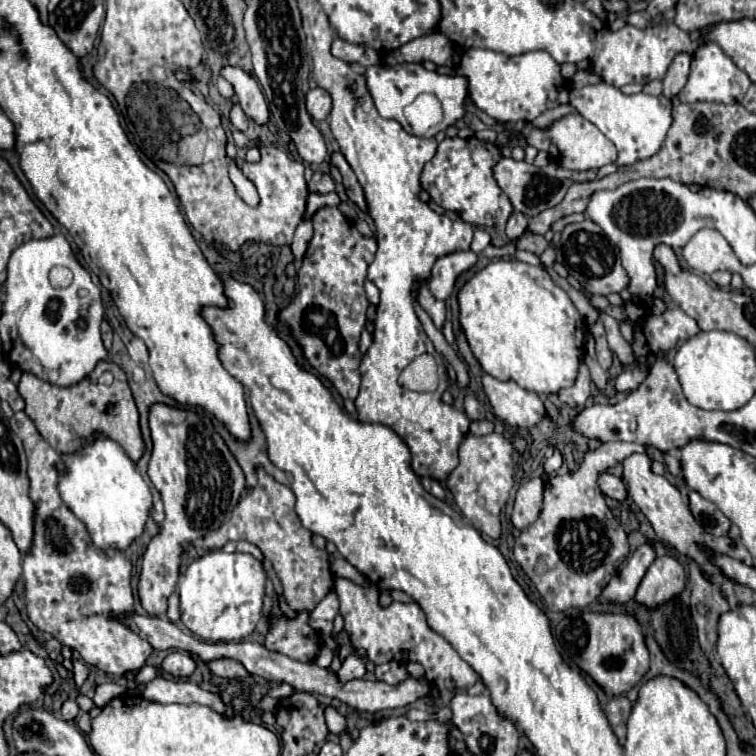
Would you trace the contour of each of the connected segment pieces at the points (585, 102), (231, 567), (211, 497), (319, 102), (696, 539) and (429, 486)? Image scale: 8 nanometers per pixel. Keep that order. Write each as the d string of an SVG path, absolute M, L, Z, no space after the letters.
M599 82L587 84L583 88L571 88L569 104L581 114L585 120L593 122L621 152L617 158L617 166L635 164L637 160L645 160L661 148L665 134L673 122L671 118L671 100L665 96L649 96L649 94L623 94L619 88Z
M223 550L209 552L189 564L179 582L181 622L207 642L239 642L249 636L263 608L265 570L251 554L227 554Z
M153 404L149 408L149 430L153 452L149 458L149 478L161 492L165 504L165 520L161 532L151 540L139 576L139 600L151 616L167 612L167 598L175 590L179 576L179 560L183 554L181 544L193 542L207 532L217 530L229 520L245 490L245 474L237 464L233 452L213 426L207 410L183 410L167 404Z
M313 88L307 94L307 112L315 120L325 120L331 112L331 96L323 88Z
M631 454L621 464L623 464L623 482L627 486L627 492L633 498L633 502L641 508L641 512L647 516L647 520L651 522L655 534L661 540L669 542L677 552L691 556L701 566L703 572L709 572L709 576L713 576L713 580L717 580L717 584L721 584L725 580L725 576L711 564L709 556L697 544L705 544L713 552L727 554L727 556L733 556L737 560L743 560L749 566L753 564L753 558L751 558L749 550L743 546L741 540L731 540L729 536L715 538L715 536L705 534L705 530L695 522L689 506L683 502L681 492L665 476L657 476L657 474L651 472L651 458L649 458L649 454Z
M425 476L425 478L421 478L421 482L423 482L423 488L425 488L429 494L433 494L433 496L439 498L439 500L445 500L445 490L441 488L441 484L439 484L437 480Z

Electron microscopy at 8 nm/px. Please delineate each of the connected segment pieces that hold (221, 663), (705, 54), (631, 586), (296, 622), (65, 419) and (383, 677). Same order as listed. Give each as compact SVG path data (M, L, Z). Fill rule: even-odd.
M225 658L225 660L211 660L211 662L207 662L207 666L219 678L245 678L247 676L247 670L237 660L229 660L229 658Z
M703 42L699 50L693 54L691 60L691 74L687 80L687 86L677 94L679 102L723 102L723 104L733 104L741 102L747 88L751 86L749 76L739 70L729 56L723 54L723 50L713 44L713 42Z
M651 544L639 546L631 554L631 558L627 560L627 564L607 584L605 592L601 594L601 600L603 602L623 604L629 598L633 598L635 592L637 592L637 586L639 586L641 578L645 576L647 568L653 564L653 560L655 560L655 550L651 548Z
M299 612L297 618L293 620L285 616L281 616L279 620L271 620L271 630L267 634L265 646L293 660L313 662L319 646L315 644L317 632L309 628L307 618L309 618L307 612Z
M99 362L95 370L81 382L61 388L39 380L31 372L23 372L19 380L19 394L25 400L25 414L33 420L39 434L59 452L67 454L77 450L85 440L91 440L93 432L103 432L107 438L117 440L131 460L139 460L143 454L143 438L139 430L139 412L131 396L125 372L113 362ZM109 372L113 382L103 382L103 374Z
M387 662L381 666L375 666L375 678L381 682L387 682L387 684L399 684L407 676L409 676L409 672L405 670L405 666L397 664L397 662Z

